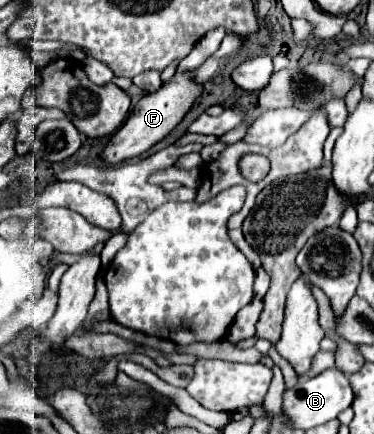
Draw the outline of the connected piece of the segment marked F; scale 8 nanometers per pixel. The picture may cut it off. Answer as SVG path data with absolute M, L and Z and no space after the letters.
M179 71L179 73L175 73L169 81L165 81L161 85L159 91L145 95L133 107L133 113L127 117L125 125L121 129L117 129L117 133L109 139L109 143L107 143L101 157L107 163L119 163L119 161L125 161L125 159L131 159L131 157L137 157L137 155L145 153L155 143L165 139L183 121L183 117L191 111L193 103L201 95L203 95L203 83L199 83L195 79L195 71Z

